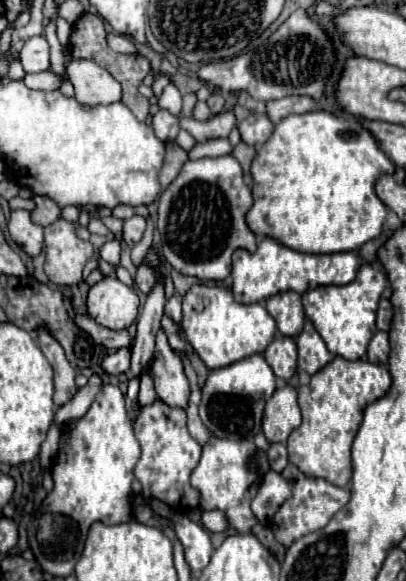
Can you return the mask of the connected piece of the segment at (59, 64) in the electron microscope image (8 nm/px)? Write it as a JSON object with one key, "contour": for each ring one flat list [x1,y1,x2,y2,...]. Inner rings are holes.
{"contour":[[52,22,52,24,48,24,48,28,46,28,44,36,46,36,48,44,50,44,50,68,48,68,48,72,52,72,52,74,58,74,58,76,66,78,64,48,62,48,62,44,60,44,60,42,58,42,58,38,56,38,56,26,54,26,54,22]]}

